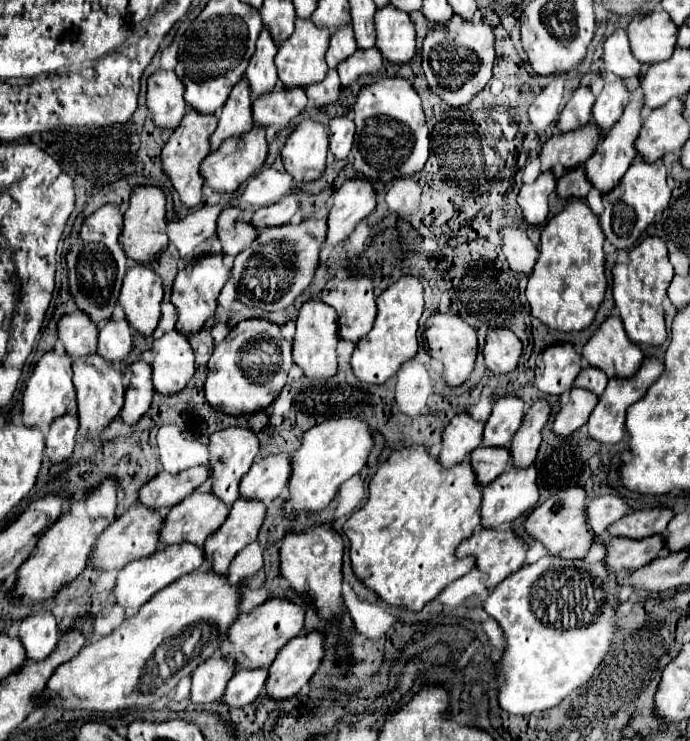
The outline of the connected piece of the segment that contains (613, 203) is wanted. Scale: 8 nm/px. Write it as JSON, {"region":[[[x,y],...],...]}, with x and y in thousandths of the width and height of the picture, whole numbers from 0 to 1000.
{"region":[[[922,215],[922,220],[916,220],[916,225],[899,242],[893,255],[887,255],[887,260],[875,263],[872,271],[875,271],[878,282],[870,293],[870,304],[872,304],[878,323],[893,336],[904,336],[904,339],[925,331],[925,325],[930,323],[930,314],[945,301],[951,287],[962,285],[971,274],[968,233],[965,233],[959,215],[951,220],[930,220],[928,215]]]}

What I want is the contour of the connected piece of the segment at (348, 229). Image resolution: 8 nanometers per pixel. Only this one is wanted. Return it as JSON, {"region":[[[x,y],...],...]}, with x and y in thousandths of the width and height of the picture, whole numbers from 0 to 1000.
{"region":[[[530,242],[499,244],[499,250],[487,258],[487,266],[481,269],[470,331],[484,333],[496,328],[513,312],[513,306],[542,285],[542,279],[545,260],[536,244]]]}

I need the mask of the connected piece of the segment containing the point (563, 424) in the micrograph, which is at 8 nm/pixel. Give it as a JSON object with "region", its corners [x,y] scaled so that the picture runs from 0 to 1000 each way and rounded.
{"region":[[[829,522],[820,544],[814,547],[812,557],[803,565],[800,582],[809,590],[826,590],[838,576],[843,576],[852,568],[858,552],[864,549],[864,541],[867,536],[858,536],[858,530]]]}

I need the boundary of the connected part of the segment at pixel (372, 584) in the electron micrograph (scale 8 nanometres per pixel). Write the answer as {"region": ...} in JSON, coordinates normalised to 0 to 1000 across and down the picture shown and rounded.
{"region":[[[612,601],[571,609],[536,646],[533,660],[533,679],[522,690],[516,690],[496,711],[496,717],[507,727],[510,771],[557,814],[603,827],[646,789],[687,768],[684,752],[661,754],[658,744],[693,714],[699,660],[690,652],[690,641],[684,638],[678,622],[643,633],[635,619],[626,619]]]}

